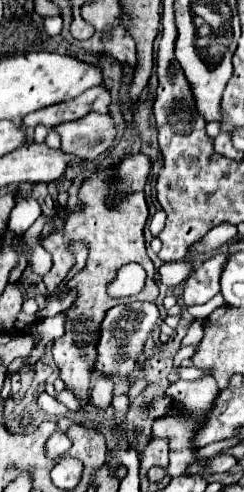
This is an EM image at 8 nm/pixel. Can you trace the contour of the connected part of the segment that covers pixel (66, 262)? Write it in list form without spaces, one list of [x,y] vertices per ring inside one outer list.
[[[112,165],[104,171],[96,171],[90,179],[86,179],[80,185],[80,201],[82,209],[68,213],[66,223],[62,229],[54,229],[50,235],[42,237],[42,247],[52,255],[52,269],[48,275],[44,275],[44,285],[48,289],[48,295],[56,293],[56,287],[64,279],[64,275],[72,269],[74,259],[68,249],[68,243],[74,239],[84,239],[88,241],[88,263],[86,267],[74,275],[72,287],[78,289],[78,297],[66,311],[66,325],[64,325],[64,335],[52,341],[52,355],[54,361],[60,369],[60,379],[66,383],[66,387],[80,399],[80,411],[86,411],[88,407],[88,389],[92,383],[92,377],[96,375],[94,371],[94,361],[96,361],[96,345],[98,345],[98,335],[100,335],[100,323],[106,317],[106,311],[112,309],[114,305],[122,303],[118,299],[110,299],[106,295],[106,285],[114,279],[116,271],[126,265],[126,263],[140,263],[146,273],[146,287],[142,293],[134,297],[134,301],[156,301],[158,297],[158,285],[156,285],[156,269],[150,257],[146,255],[146,243],[144,243],[144,225],[148,219],[148,205],[144,199],[144,193],[128,193],[122,195],[118,207],[108,207],[104,199],[110,197],[110,179],[116,177],[118,165]]]

